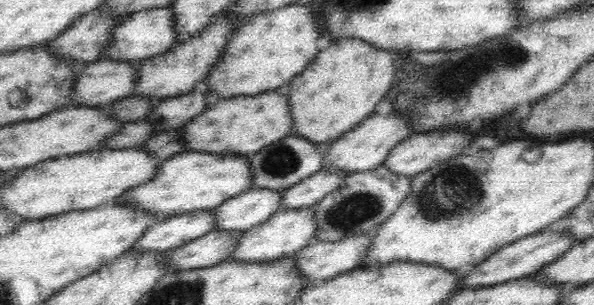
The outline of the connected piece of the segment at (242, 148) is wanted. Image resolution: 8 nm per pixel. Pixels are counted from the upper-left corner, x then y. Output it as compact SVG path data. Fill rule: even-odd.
M268 91L256 96L228 97L213 102L180 129L184 150L220 155L252 155L292 135L292 113L288 95Z

